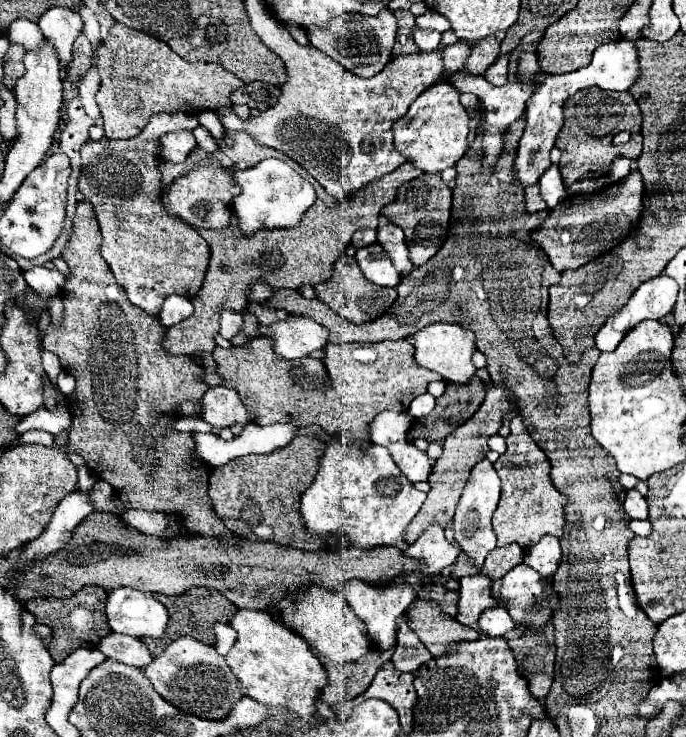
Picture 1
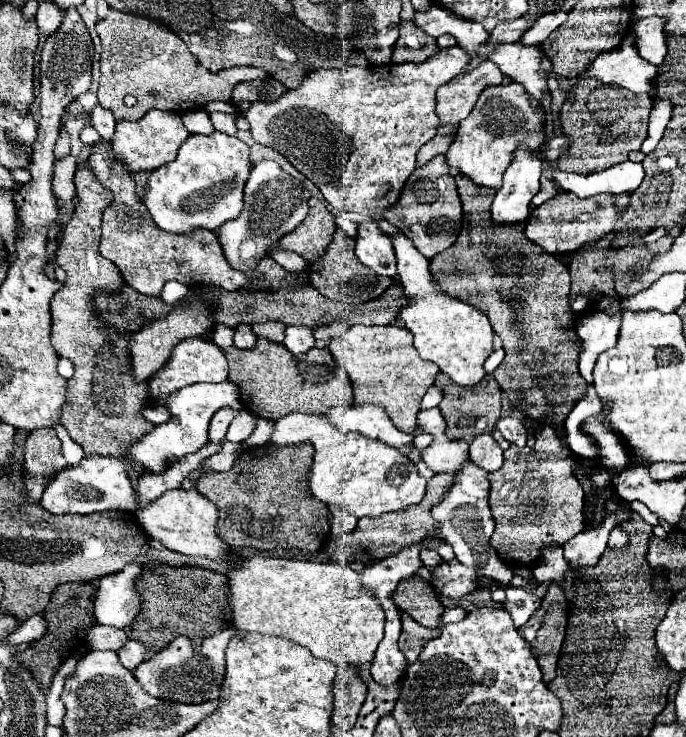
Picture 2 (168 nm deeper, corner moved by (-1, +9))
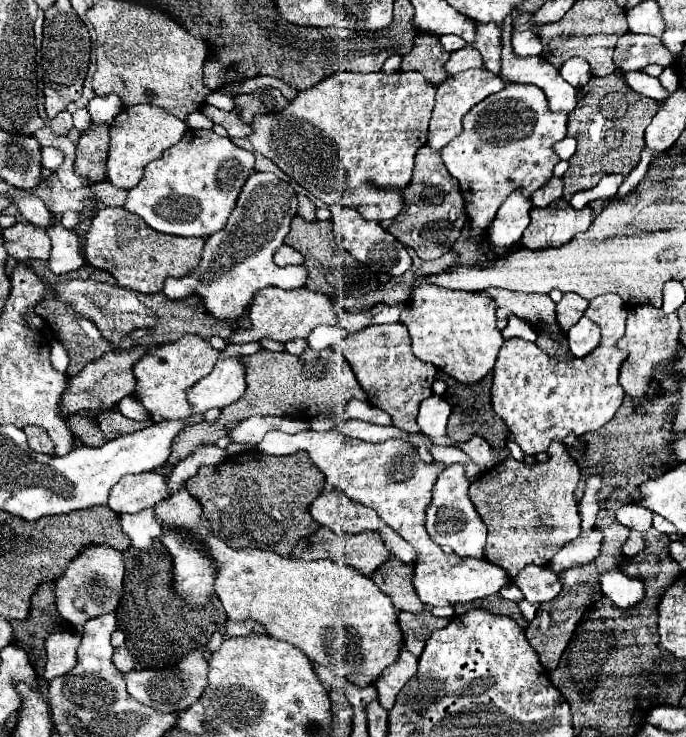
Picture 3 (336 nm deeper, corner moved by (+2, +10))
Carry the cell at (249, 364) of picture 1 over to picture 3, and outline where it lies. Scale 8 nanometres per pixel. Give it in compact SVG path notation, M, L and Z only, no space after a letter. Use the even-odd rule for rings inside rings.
M307 347L299 357L287 351L273 353L261 349L255 355L243 357L243 361L247 365L247 389L243 397L237 399L227 409L223 409L217 421L211 423L199 421L183 429L171 445L171 455L163 465L165 469L171 469L179 459L187 459L189 453L195 451L197 447L215 443L217 439L223 437L223 431L235 427L239 421L251 415L279 415L279 417L295 417L301 421L311 421L325 411L333 411L337 415L343 413L343 409L351 399L367 401L367 395L361 389L347 359L341 353L337 353L333 347L323 351L313 351Z

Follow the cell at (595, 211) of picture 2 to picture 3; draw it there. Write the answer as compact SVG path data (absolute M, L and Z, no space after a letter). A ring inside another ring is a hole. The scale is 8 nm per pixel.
M565 199L553 201L545 209L533 207L529 215L531 225L525 229L521 245L531 251L561 247L569 243L577 233L587 231L594 220L591 207L577 211Z

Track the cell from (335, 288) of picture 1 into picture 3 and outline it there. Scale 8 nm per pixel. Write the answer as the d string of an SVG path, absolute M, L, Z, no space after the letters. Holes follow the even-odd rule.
M295 215L291 221L291 231L285 239L285 245L297 249L303 257L305 263L303 267L307 269L307 289L315 293L323 293L329 297L363 297L365 293L373 291L379 287L379 281L371 269L365 265L359 265L345 249L337 247L333 233L331 233L331 221L305 221L303 217ZM347 267L347 273L343 273Z

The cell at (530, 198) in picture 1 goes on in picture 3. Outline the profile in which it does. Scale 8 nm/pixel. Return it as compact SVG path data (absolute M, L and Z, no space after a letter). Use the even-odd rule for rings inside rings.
M553 177L545 187L541 187L533 197L531 197L531 203L535 207L547 207L551 205L553 201L561 199L563 195L563 179L561 177Z

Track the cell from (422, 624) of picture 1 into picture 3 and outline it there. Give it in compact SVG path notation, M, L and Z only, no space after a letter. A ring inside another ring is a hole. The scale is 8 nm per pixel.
M389 557L383 565L379 565L379 569L371 575L371 581L375 581L375 585L379 589L383 589L385 595L391 597L395 609L399 611L411 611L411 613L419 613L423 611L423 603L419 601L419 597L415 595L413 583L413 567L409 563L403 563L399 559Z

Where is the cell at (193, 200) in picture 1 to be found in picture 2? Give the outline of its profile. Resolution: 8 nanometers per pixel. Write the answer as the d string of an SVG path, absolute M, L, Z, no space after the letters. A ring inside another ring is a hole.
M214 132L210 136L190 136L178 150L176 160L164 164L148 178L144 204L154 222L176 234L186 234L196 228L218 230L224 222L240 216L242 190L250 174L250 148L234 136Z

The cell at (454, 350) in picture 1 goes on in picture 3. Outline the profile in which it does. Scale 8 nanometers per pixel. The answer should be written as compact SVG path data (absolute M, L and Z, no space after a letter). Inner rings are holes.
M425 277L415 279L413 291L415 299L409 301L401 313L401 323L407 325L413 341L413 353L421 361L433 363L461 383L469 385L481 381L493 369L503 345L501 331L497 329L495 301L477 291L467 293L435 287L425 283Z

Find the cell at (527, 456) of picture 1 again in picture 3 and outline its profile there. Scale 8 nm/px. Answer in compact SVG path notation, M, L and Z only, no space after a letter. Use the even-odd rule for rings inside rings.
M553 441L547 453L549 461L535 465L511 457L503 465L481 473L469 487L469 497L489 529L485 559L505 569L509 579L515 579L531 563L549 565L551 557L563 545L575 541L581 531L581 517L573 497L579 483L579 465L563 443Z

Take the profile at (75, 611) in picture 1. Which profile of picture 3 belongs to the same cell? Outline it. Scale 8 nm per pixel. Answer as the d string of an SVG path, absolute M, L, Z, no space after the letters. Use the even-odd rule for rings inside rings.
M43 583L37 587L31 599L31 611L25 621L11 621L13 639L11 643L25 649L29 663L37 671L37 677L45 669L45 645L43 641L55 631L73 631L55 609L55 587L53 583Z

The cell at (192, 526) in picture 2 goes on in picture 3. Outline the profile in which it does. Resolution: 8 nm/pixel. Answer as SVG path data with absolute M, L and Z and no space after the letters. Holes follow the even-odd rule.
M185 487L157 503L155 515L169 529L189 529L201 537L209 555L215 557L215 563L219 561L215 587L229 619L259 621L271 637L291 643L313 663L347 677L359 687L373 685L383 669L399 659L405 637L395 607L369 577L329 559L301 561L261 549L231 549L211 533L209 521L201 517L201 503Z

